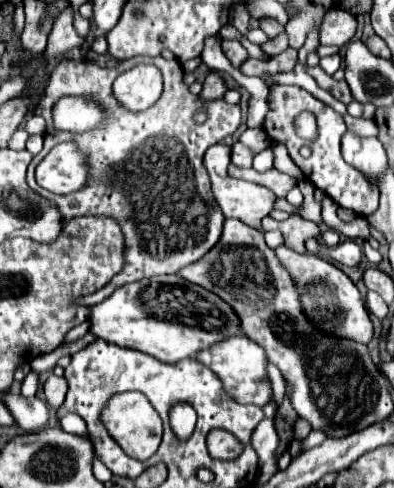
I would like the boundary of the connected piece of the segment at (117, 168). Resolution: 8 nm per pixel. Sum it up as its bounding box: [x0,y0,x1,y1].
[27,57,241,305]

